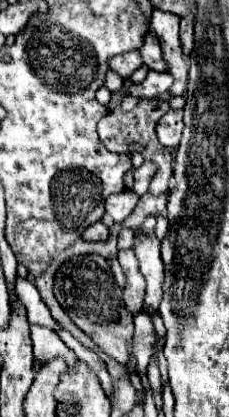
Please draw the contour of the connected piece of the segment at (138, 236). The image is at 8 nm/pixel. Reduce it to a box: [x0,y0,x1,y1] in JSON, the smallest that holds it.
[135,233,163,313]

